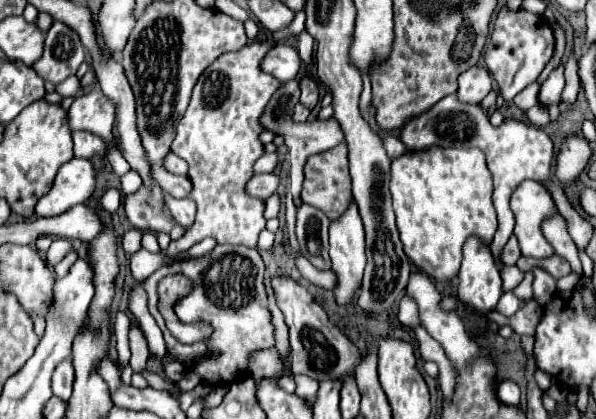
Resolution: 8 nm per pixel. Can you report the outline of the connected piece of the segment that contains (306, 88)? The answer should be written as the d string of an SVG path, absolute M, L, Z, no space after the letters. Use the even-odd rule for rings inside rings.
M303 76L301 82L299 82L299 86L301 86L301 104L303 104L305 108L313 110L313 106L319 102L319 90L317 90L317 84L315 84L311 78Z

